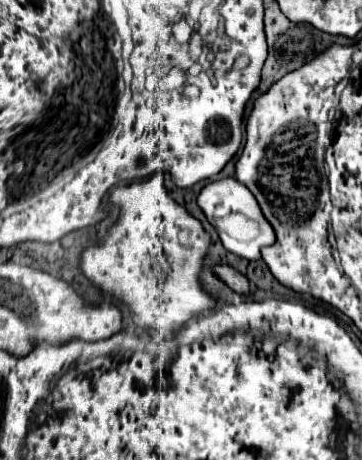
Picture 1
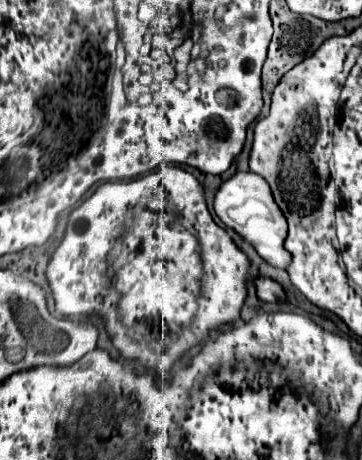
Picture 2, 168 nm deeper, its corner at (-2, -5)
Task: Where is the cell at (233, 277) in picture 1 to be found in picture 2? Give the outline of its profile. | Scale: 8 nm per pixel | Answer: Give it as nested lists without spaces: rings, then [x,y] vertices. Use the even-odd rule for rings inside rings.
[[[257,278],[255,286],[257,286],[257,296],[263,302],[285,302],[287,300],[283,286],[271,278]]]

